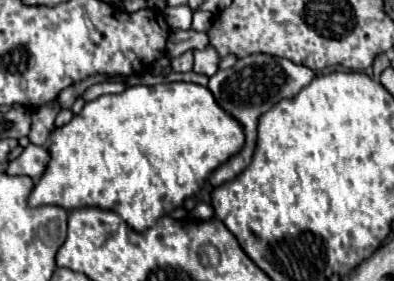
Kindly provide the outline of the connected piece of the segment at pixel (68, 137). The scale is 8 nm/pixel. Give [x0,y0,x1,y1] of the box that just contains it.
[29,81,243,231]

